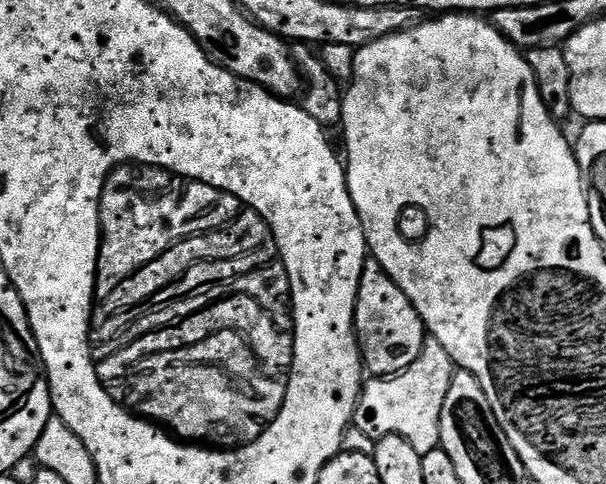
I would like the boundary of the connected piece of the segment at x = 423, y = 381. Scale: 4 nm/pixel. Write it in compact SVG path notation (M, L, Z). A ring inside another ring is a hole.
M428 339L422 347L422 355L406 367L406 371L393 377L372 377L365 380L364 390L356 404L352 425L364 437L379 439L386 435L402 435L414 451L426 454L440 448L440 424L442 423L442 403L446 403L446 391L454 366L446 347L442 343Z

